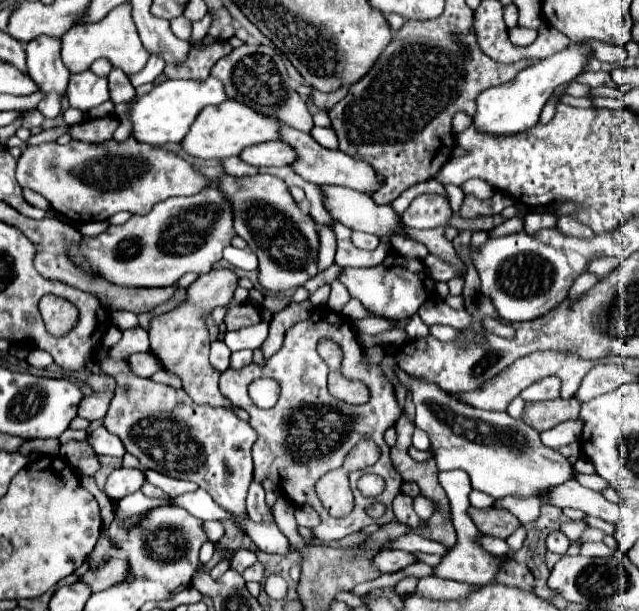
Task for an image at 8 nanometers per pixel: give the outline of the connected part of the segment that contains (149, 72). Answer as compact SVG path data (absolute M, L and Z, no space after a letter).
M151 55L149 61L147 61L147 65L145 65L145 69L143 69L141 73L129 75L131 85L133 85L133 87L139 87L139 85L145 85L145 83L151 83L157 75L163 73L163 67L165 67L163 57L161 57L161 55Z

